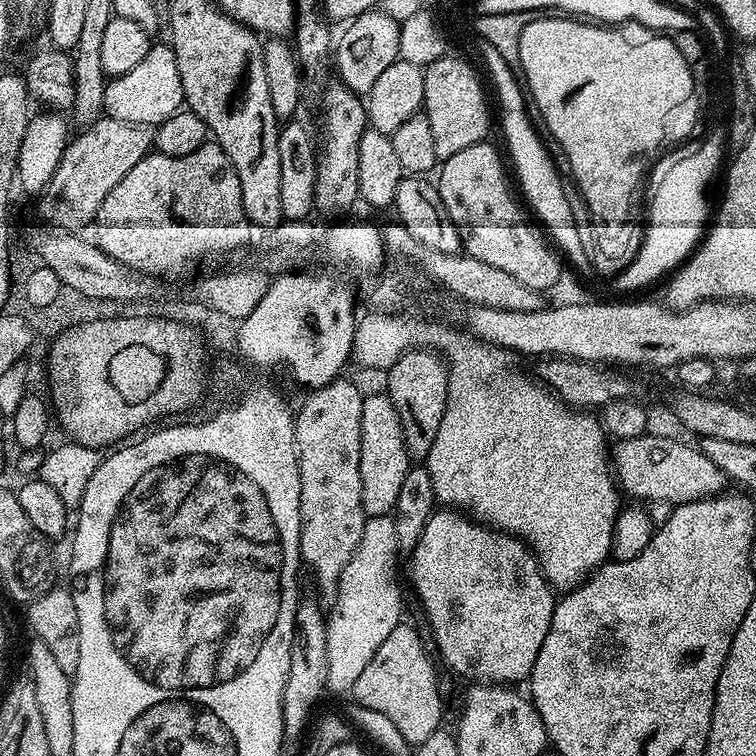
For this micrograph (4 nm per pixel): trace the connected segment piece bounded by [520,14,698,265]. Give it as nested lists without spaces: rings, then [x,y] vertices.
[[[552,14],[545,15],[543,18],[545,20],[533,18],[526,26],[526,30],[522,30],[520,53],[522,54],[522,70],[526,70],[527,95],[530,97],[533,105],[536,103],[536,108],[540,111],[540,116],[544,119],[545,126],[548,127],[549,137],[560,144],[564,144],[564,148],[568,148],[568,156],[572,156],[572,168],[577,171],[577,177],[580,179],[580,188],[584,188],[584,196],[588,196],[588,204],[592,204],[592,212],[596,212],[596,228],[601,250],[613,262],[622,262],[624,265],[628,265],[638,254],[640,243],[644,241],[645,225],[642,223],[642,212],[640,216],[640,183],[645,183],[652,165],[661,157],[662,150],[675,145],[677,142],[687,141],[691,137],[688,135],[691,134],[692,127],[696,124],[698,101],[690,66],[682,58],[682,54],[678,52],[674,40],[664,34],[657,34],[654,42],[640,44],[640,48],[628,48],[628,44],[623,44],[622,41],[616,40],[611,27],[597,26],[592,22],[581,22],[576,18],[555,20],[557,17]]]

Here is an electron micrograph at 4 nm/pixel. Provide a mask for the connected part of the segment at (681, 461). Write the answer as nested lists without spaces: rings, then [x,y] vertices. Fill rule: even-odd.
[[[645,434],[639,436],[638,438],[630,438],[629,440],[616,440],[614,447],[610,452],[610,467],[614,473],[614,479],[621,491],[627,497],[637,496],[637,501],[646,502],[642,500],[665,500],[668,506],[675,506],[677,504],[685,504],[686,502],[694,502],[695,500],[705,500],[707,496],[719,496],[729,487],[730,481],[727,476],[725,476],[722,470],[718,470],[718,466],[714,466],[714,462],[710,462],[710,458],[706,458],[706,454],[700,452],[699,447],[693,446],[692,448],[688,444],[683,444],[680,440],[675,440],[672,436],[652,436],[653,434]]]

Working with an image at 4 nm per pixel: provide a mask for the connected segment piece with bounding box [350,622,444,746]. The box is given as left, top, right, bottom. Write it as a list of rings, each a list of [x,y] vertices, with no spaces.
[[[407,622],[398,623],[367,663],[350,691],[355,703],[390,718],[406,742],[419,746],[442,727],[444,700],[424,640]]]

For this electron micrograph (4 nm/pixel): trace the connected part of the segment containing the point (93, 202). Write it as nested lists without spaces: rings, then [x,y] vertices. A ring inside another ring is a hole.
[[[107,115],[80,132],[65,144],[58,170],[54,170],[54,178],[50,178],[36,208],[37,214],[44,219],[41,221],[60,230],[84,230],[80,228],[91,225],[102,202],[106,202],[106,194],[110,194],[142,158],[149,156],[156,142],[153,125],[118,122]]]

